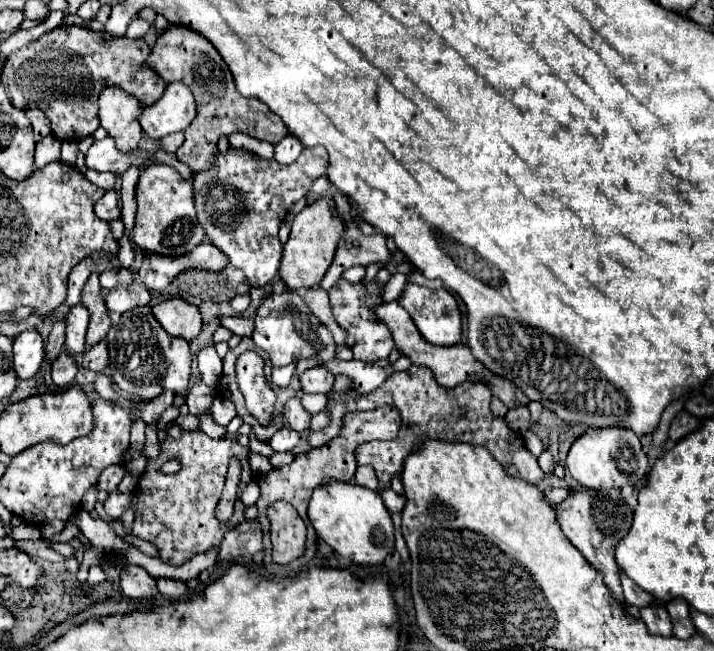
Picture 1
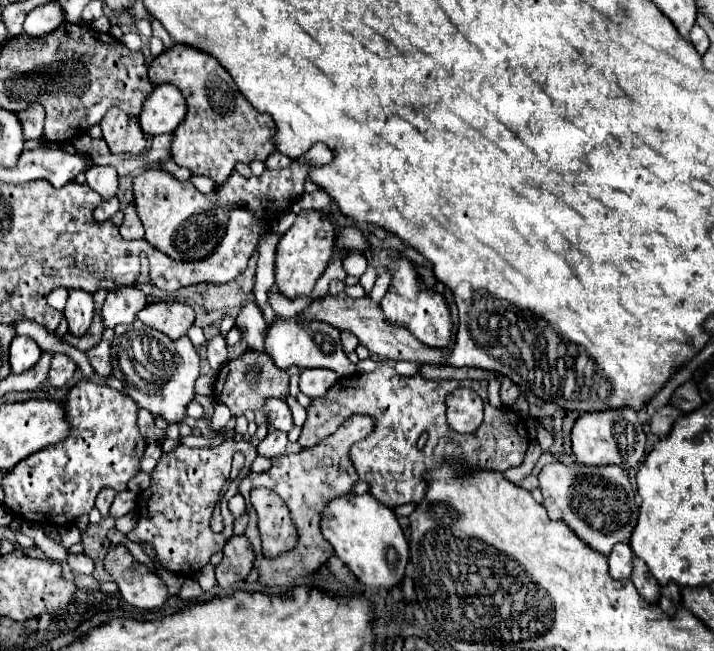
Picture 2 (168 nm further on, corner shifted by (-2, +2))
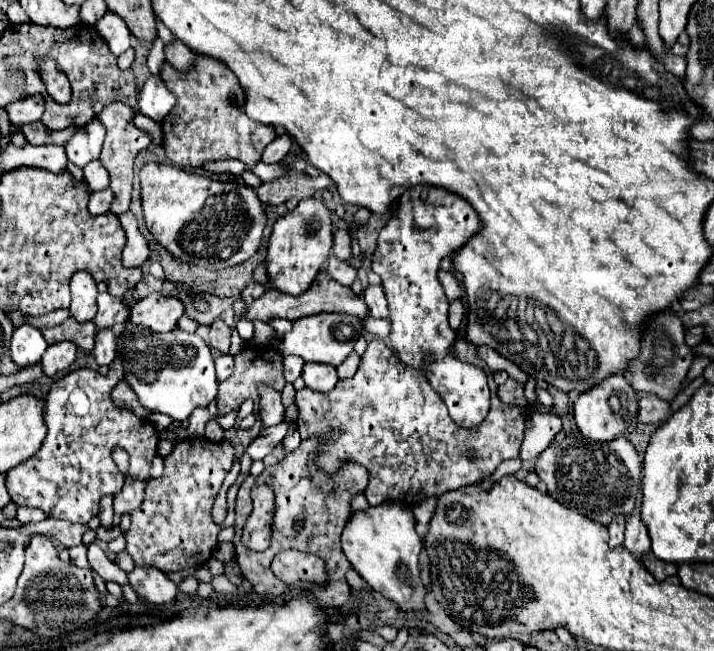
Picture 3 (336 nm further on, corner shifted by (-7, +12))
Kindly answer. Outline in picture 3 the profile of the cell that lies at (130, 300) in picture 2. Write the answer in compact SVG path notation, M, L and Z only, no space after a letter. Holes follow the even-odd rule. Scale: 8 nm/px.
M103 292L97 296L97 304L99 304L99 310L97 310L97 316L93 318L97 330L127 322L129 308L123 304L123 298L115 300L113 296L107 296L107 292Z

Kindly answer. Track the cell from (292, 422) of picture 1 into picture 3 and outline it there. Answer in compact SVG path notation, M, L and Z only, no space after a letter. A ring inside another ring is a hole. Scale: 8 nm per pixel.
M259 386L259 394L261 394L261 402L259 402L261 424L275 426L275 424L283 422L285 408L281 404L281 394L275 392L273 388L267 388L267 386Z

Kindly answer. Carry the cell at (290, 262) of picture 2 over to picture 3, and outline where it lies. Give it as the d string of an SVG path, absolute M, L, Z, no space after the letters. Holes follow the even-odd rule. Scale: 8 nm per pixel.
M305 198L295 210L283 214L273 224L267 244L267 276L269 282L283 294L299 294L311 286L317 272L329 258L333 246L333 224L329 208L317 198Z

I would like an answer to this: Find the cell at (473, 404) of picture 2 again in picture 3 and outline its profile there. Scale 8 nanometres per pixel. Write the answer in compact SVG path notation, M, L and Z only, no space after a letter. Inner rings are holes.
M413 186L399 198L393 216L381 228L377 250L371 258L371 268L381 276L389 302L393 350L403 364L427 374L429 384L449 408L449 416L463 428L473 428L485 420L489 386L481 368L453 356L451 346L457 332L449 326L449 300L437 272L443 258L449 258L453 250L461 250L479 232L483 232L483 222L463 196L435 186Z

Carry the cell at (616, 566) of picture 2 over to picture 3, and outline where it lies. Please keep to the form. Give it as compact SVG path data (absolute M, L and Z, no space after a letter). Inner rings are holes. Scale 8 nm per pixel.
M617 514L613 518L613 522L607 526L609 530L609 538L611 538L611 546L619 546L623 542L623 532L625 532L625 516Z

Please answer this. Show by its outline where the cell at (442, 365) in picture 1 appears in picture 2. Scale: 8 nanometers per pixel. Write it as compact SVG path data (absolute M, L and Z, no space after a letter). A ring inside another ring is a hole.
M340 294L338 298L326 296L326 298L314 302L314 306L310 306L310 310L306 310L306 314L302 314L298 318L318 318L322 322L336 326L338 330L348 330L358 336L360 344L364 344L366 348L370 348L372 354L378 354L384 360L392 360L392 362L408 360L408 362L416 362L416 364L446 366L446 360L450 356L448 348L430 348L430 346L418 342L418 338L414 338L406 326L390 324L386 320L380 304L374 304L368 296L366 298L350 298L346 294Z

